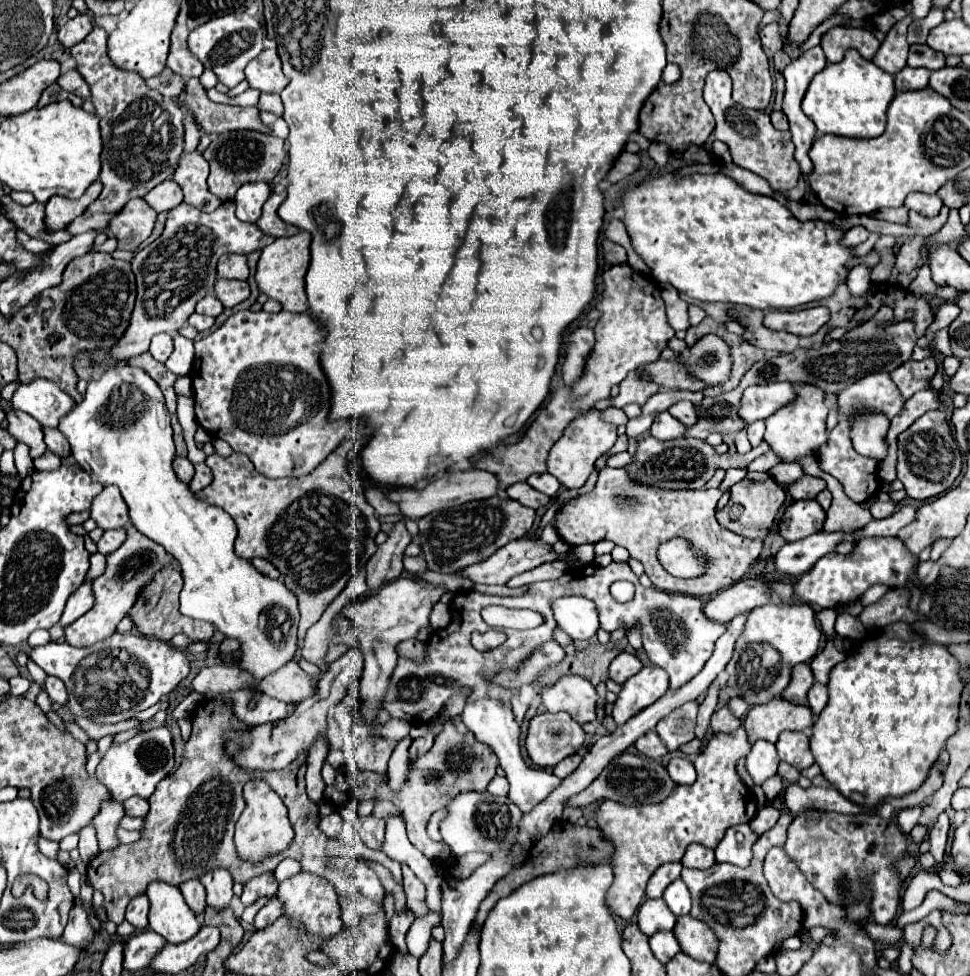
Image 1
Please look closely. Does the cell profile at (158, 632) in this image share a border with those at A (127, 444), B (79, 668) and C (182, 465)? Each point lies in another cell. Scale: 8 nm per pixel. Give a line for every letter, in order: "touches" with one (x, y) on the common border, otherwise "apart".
A: touches (179, 602)
B: touches (151, 637)
C: apart

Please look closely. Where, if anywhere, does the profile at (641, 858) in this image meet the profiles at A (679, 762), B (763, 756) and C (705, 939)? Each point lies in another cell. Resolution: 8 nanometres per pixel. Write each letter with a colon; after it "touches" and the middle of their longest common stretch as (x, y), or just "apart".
A: touches (695, 775)
B: touches (748, 752)
C: apart

